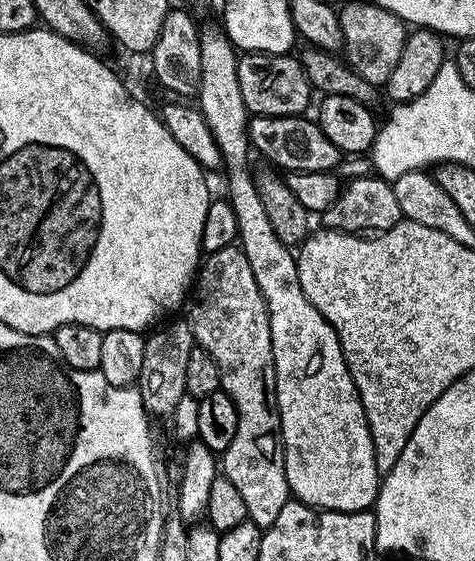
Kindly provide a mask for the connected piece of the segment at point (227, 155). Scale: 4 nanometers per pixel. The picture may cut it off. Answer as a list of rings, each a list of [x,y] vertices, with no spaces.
[[[206,28],[201,31],[199,48],[202,76],[199,78],[196,106],[202,112],[203,119],[206,120],[207,127],[210,128],[211,135],[219,146],[222,174],[225,174],[227,180],[226,200],[234,208],[238,221],[238,245],[244,251],[246,260],[250,260],[250,269],[254,271],[258,292],[262,292],[262,300],[268,309],[270,344],[274,352],[276,369],[276,407],[280,413],[280,438],[284,442],[286,480],[291,497],[318,510],[338,512],[367,510],[376,501],[382,475],[374,460],[374,444],[370,436],[366,412],[362,408],[358,388],[354,388],[350,368],[346,368],[344,353],[334,328],[330,328],[326,316],[322,316],[322,312],[318,312],[318,308],[314,308],[314,304],[306,300],[306,292],[302,292],[302,280],[298,280],[297,255],[293,247],[278,240],[262,205],[261,197],[257,195],[254,172],[250,170],[252,149],[247,132],[250,115],[245,108],[238,83],[238,52],[229,41],[227,34],[218,28],[216,30]]]

